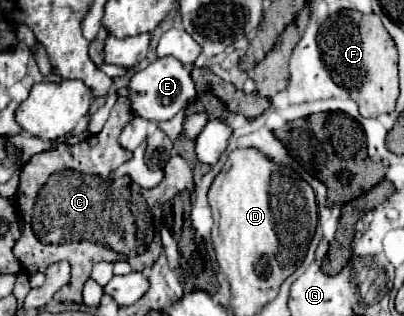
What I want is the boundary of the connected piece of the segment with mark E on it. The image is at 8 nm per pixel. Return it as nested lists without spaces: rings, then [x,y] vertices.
[[[166,56],[164,60],[158,58],[156,62],[148,64],[144,70],[136,72],[130,78],[128,100],[130,100],[130,110],[134,116],[146,118],[150,122],[164,122],[176,116],[188,104],[192,104],[196,100],[196,90],[194,90],[190,72],[180,64],[180,60]]]

